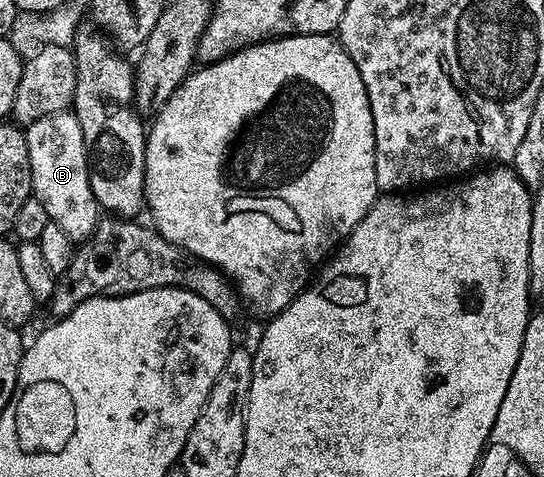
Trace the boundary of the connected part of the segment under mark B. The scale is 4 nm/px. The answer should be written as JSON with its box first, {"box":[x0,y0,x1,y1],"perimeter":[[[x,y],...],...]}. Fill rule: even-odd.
{"box":[24,109,102,244],"perimeter":[[[71,109],[42,116],[27,123],[24,130],[26,144],[30,148],[30,176],[32,192],[42,200],[48,220],[58,224],[74,244],[79,244],[94,232],[102,211],[94,192],[90,188],[88,175],[88,153],[82,136],[82,127]]]}

